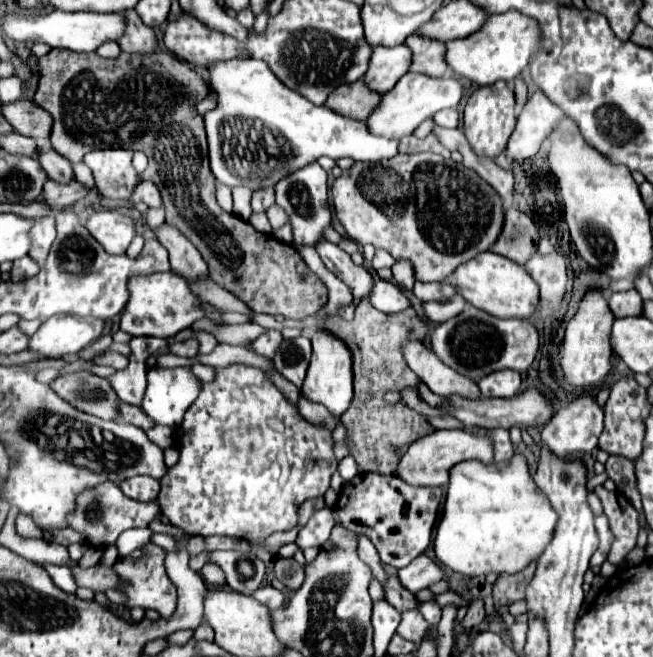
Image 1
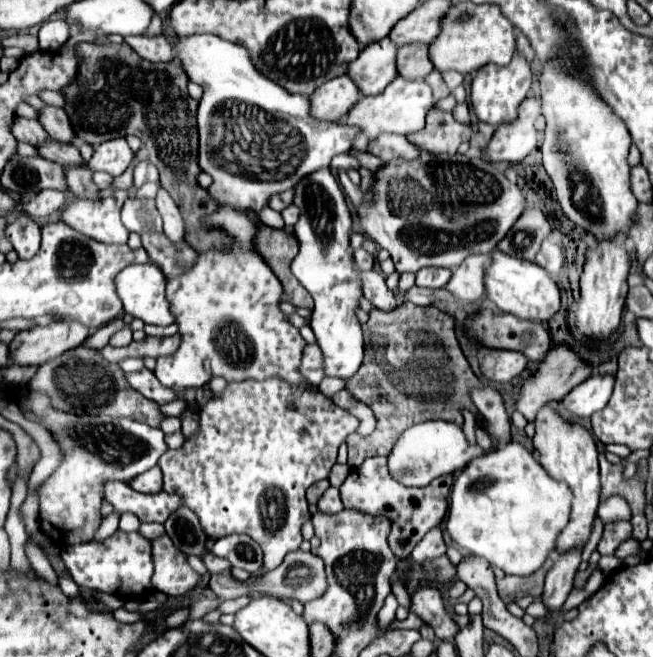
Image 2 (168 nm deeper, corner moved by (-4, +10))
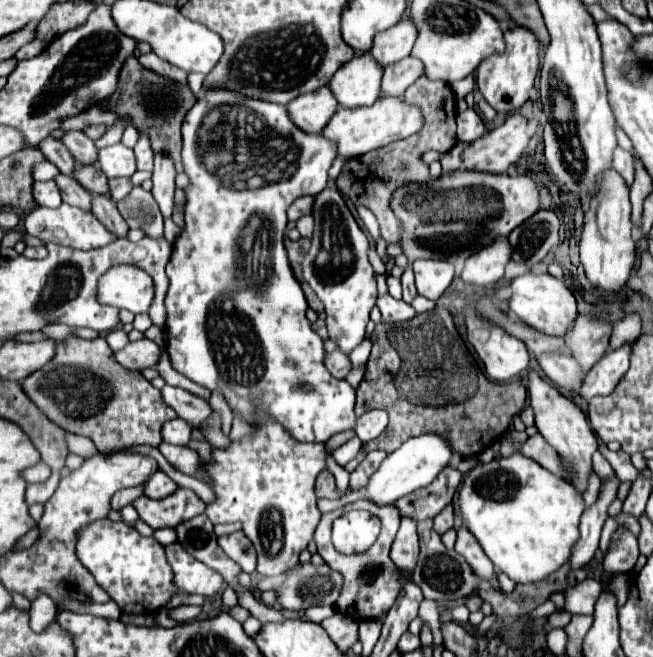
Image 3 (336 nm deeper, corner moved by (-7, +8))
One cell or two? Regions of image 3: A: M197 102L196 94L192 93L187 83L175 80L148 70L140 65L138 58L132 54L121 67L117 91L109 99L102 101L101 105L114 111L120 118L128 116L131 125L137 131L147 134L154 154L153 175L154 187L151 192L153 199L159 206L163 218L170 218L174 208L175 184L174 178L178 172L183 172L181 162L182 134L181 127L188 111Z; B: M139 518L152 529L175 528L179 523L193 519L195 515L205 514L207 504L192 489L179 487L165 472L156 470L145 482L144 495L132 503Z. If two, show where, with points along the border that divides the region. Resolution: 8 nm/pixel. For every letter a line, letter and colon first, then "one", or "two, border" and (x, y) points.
A: two, border (156, 153), (167, 153), (174, 163), (174, 168), (177, 172)
B: two, border (178, 488), (161, 498), (143, 495)

